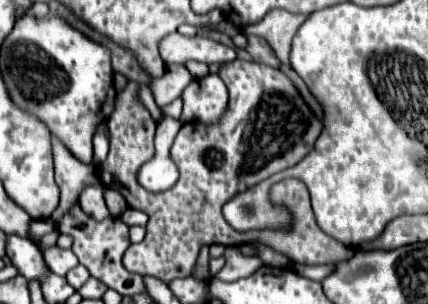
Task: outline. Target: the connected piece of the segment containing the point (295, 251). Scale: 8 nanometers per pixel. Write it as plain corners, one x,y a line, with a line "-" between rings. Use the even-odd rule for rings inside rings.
236,58
234,62
220,66
218,76
224,78
226,88
230,90
228,108
216,124
188,122
180,128
170,150
170,158
176,162
180,178
166,192
148,192
138,184
140,166
154,156
154,120
148,110
142,110
142,116
110,116
106,120
112,140
108,158
100,166
100,178
124,198
128,196
128,204
132,208
150,216
146,224
146,238
124,252
126,270
142,276
154,276
164,282
186,278
196,266
200,248
212,244
242,246
256,242
284,254
296,264
334,264
350,258
354,250
326,236
316,226
304,184
276,186
272,192
274,200
290,208
294,216
292,230
266,228
240,234
228,226
222,216
224,202
240,190
248,190
272,174
300,162
310,152
304,138
312,138
314,144
322,126
320,120
310,114
310,108
304,104
294,84
278,68

